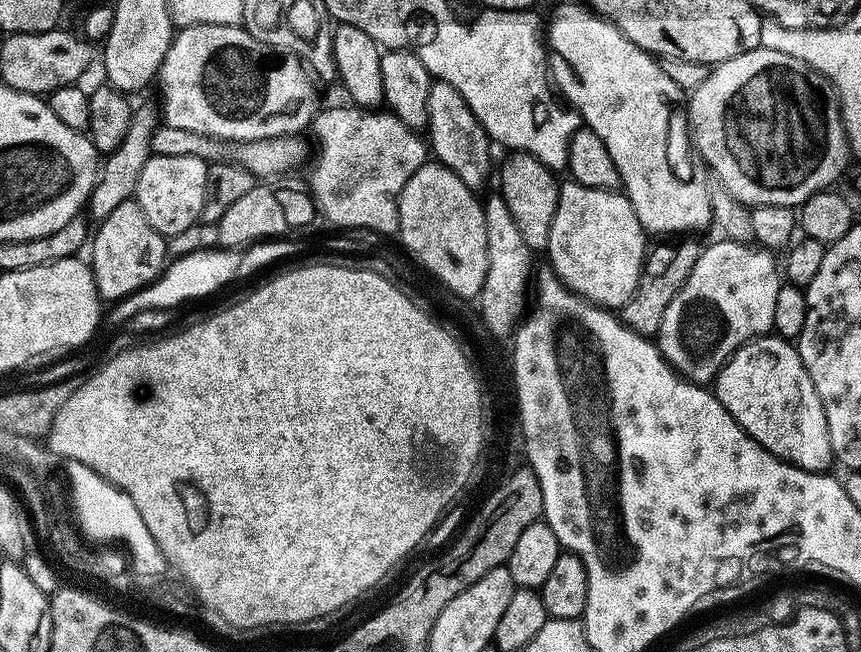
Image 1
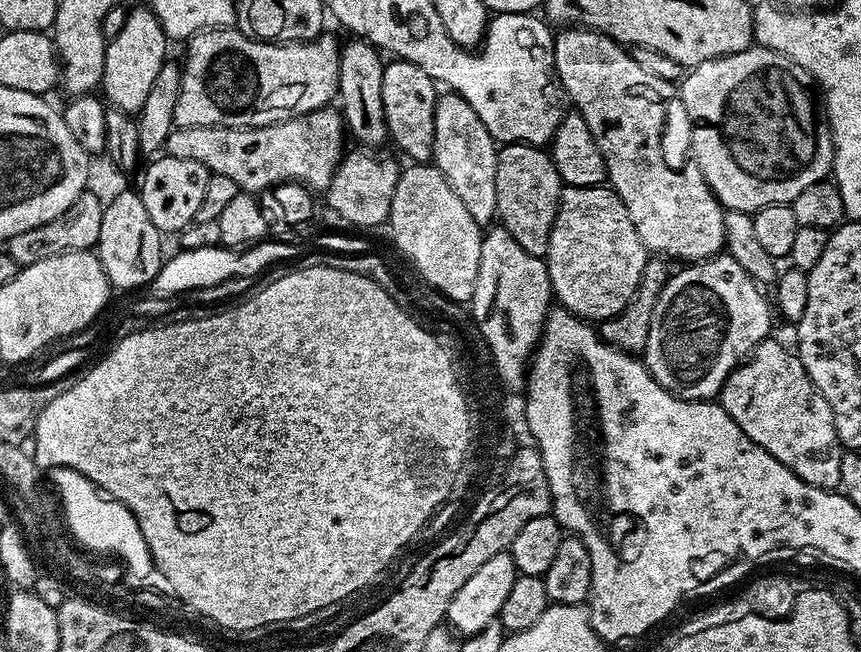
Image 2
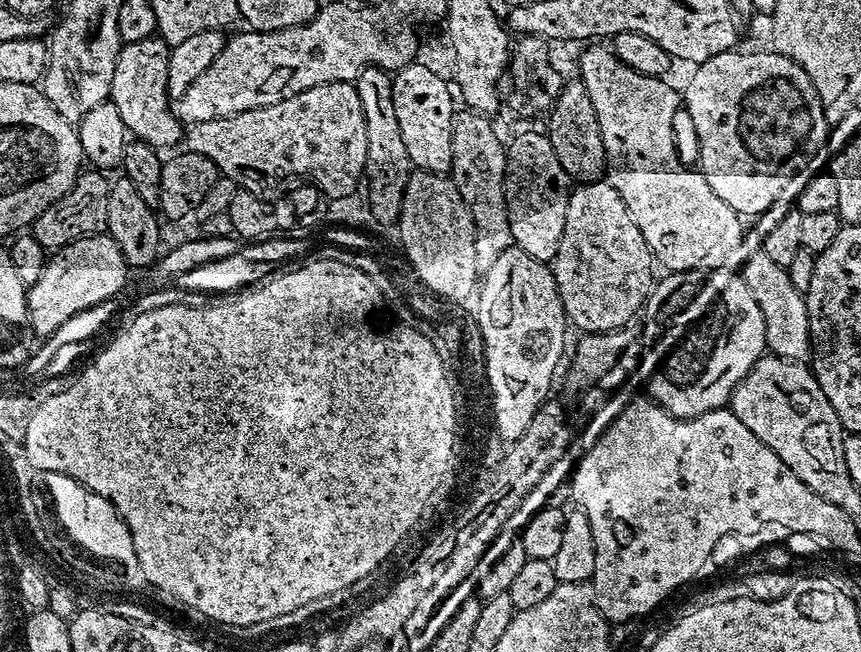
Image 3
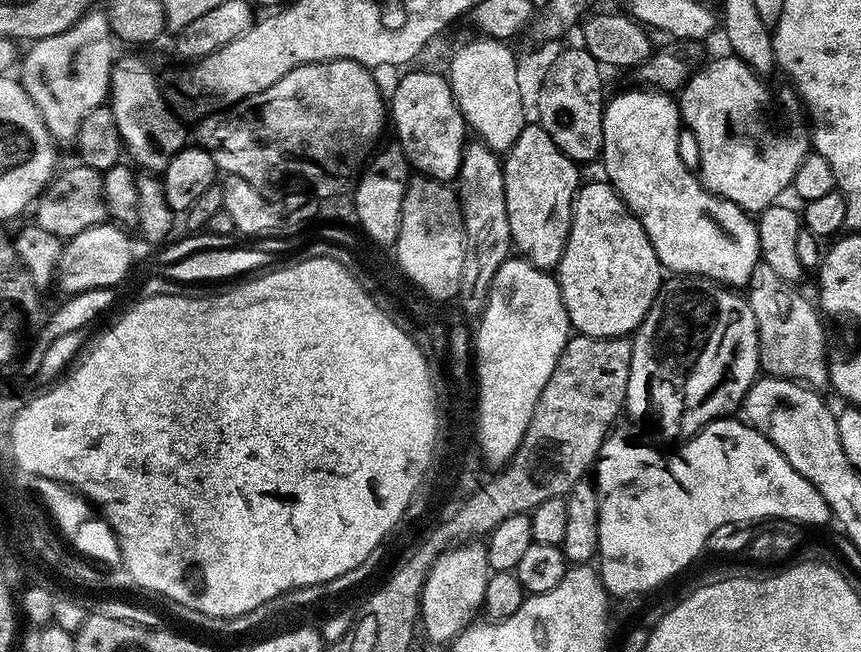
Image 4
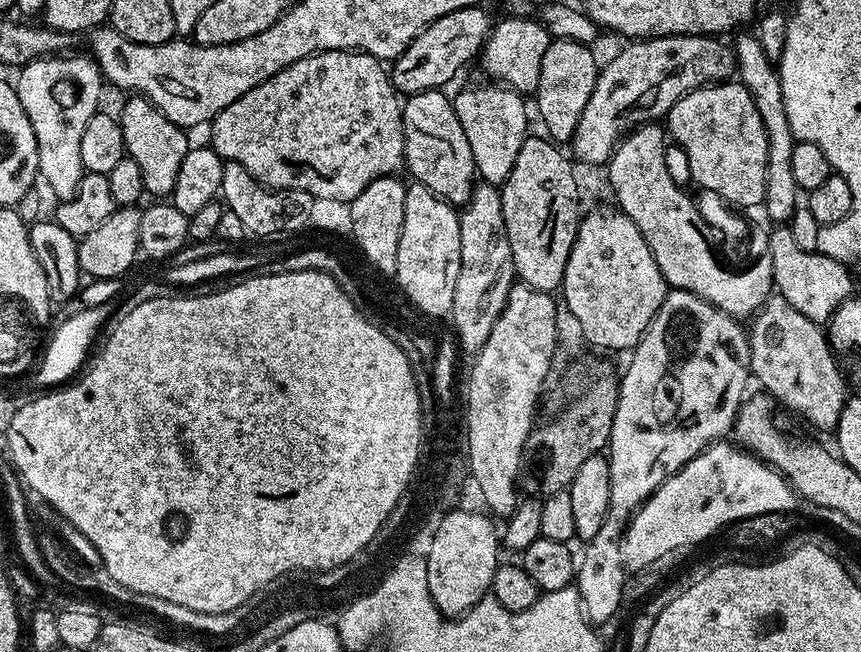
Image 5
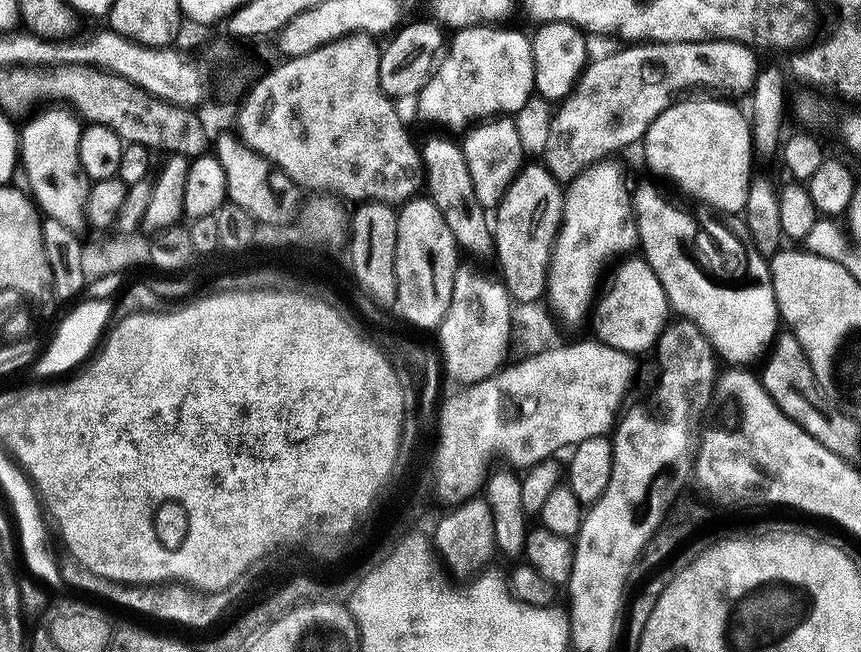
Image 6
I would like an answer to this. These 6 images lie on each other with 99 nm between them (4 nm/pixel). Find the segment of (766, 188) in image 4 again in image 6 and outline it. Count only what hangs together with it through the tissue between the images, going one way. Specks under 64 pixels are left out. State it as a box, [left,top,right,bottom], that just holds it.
[642,98,754,214]

